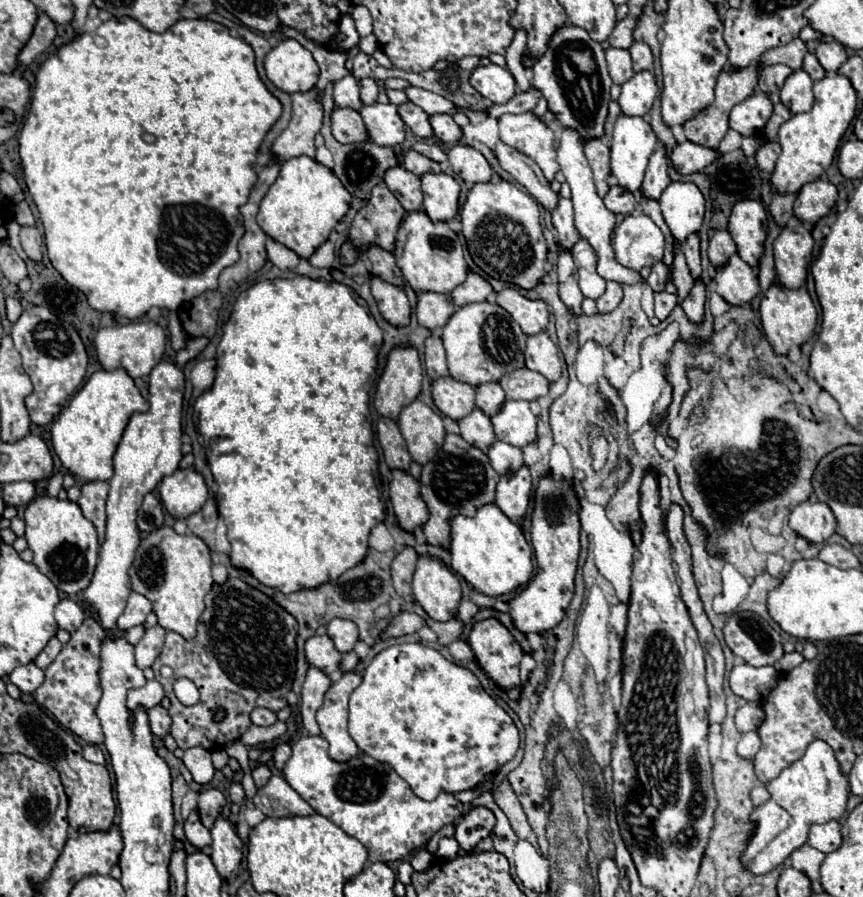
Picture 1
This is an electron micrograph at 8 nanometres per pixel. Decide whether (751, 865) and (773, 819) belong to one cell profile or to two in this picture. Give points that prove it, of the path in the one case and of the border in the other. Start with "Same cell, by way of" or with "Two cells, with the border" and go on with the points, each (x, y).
Same cell, by way of (747, 861)

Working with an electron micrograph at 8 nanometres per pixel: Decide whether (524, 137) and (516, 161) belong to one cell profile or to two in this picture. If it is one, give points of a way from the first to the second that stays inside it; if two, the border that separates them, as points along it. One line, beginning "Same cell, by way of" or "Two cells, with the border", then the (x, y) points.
Two cells, with the border (500, 140), (504, 144), (515, 148), (518, 152), (523, 152), (526, 156), (532, 158), (544, 173), (546, 180), (551, 182)

